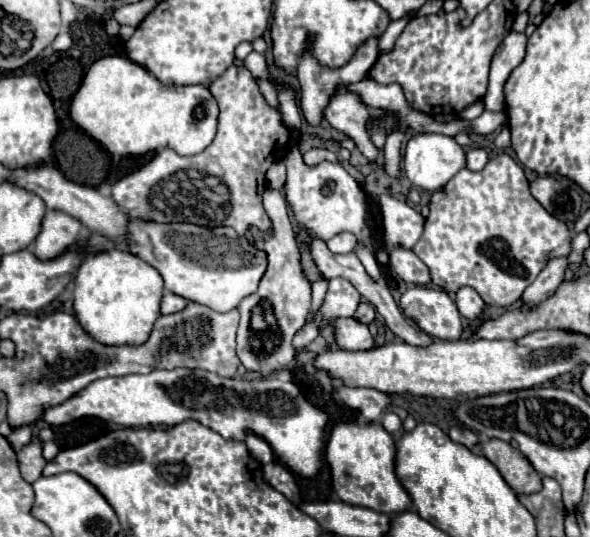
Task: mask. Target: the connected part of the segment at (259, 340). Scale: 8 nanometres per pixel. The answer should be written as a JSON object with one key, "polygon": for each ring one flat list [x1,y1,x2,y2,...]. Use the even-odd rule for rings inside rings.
{"polygon":[[268,188,262,198,264,210,272,220,272,234,264,244,264,250,268,254,268,272,264,274,264,280,260,280,260,288,252,296,242,300,238,308,238,358,246,366,246,370,258,372,268,378,274,370,288,366,294,358,296,350,292,348,292,336,310,314,312,284,302,270,296,234,288,218,288,208,282,192],[264,308,272,308,272,314,266,314]]}

